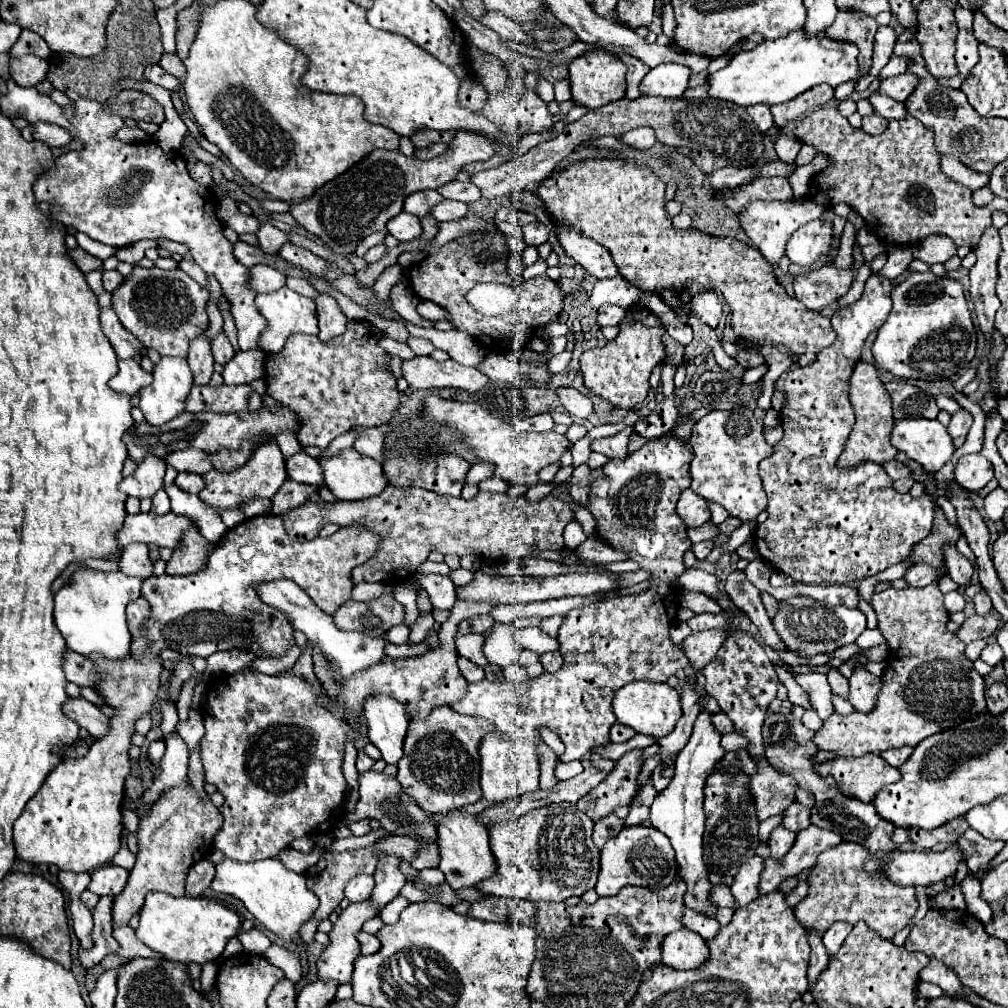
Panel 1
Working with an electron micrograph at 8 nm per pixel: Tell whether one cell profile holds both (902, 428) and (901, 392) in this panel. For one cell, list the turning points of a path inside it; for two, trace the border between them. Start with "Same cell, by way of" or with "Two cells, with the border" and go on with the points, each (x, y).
Two cells, with the border (894, 419), (937, 419)

